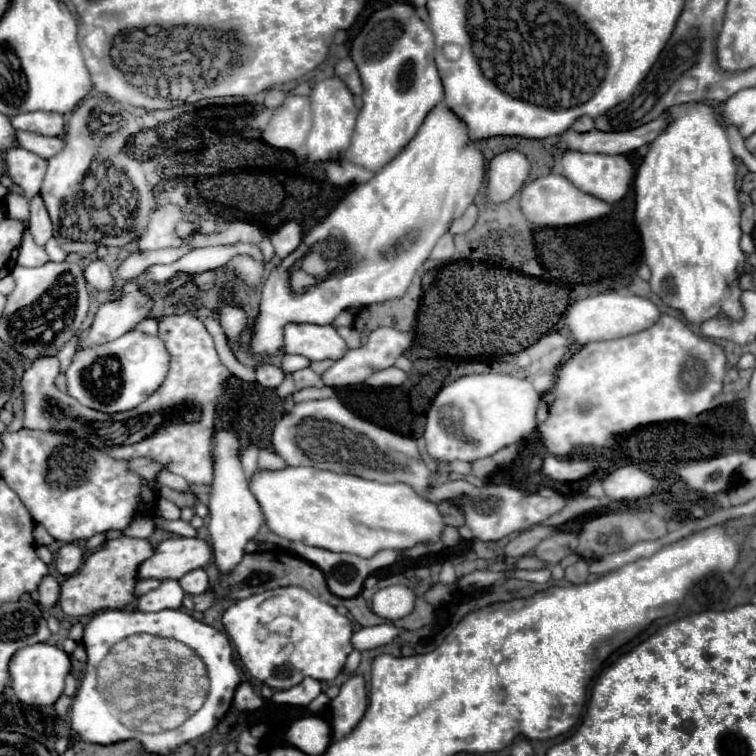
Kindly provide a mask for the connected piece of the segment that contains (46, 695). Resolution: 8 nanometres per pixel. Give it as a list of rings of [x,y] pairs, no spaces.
[[[37,643],[37,645],[23,647],[13,655],[9,673],[11,673],[11,687],[21,703],[47,707],[53,705],[63,695],[65,677],[71,673],[71,659],[63,649],[55,645]]]

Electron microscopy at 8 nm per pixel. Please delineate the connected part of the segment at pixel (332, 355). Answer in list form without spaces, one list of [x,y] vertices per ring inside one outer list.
[[[287,325],[285,327],[285,351],[293,355],[303,355],[309,361],[337,361],[347,353],[347,343],[331,325]]]

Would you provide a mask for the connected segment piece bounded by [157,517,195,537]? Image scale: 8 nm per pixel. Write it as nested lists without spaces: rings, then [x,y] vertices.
[[[157,517],[157,525],[161,525],[163,529],[175,533],[175,535],[181,535],[181,537],[193,537],[195,535],[195,529],[187,523],[187,521],[165,521],[161,517]]]

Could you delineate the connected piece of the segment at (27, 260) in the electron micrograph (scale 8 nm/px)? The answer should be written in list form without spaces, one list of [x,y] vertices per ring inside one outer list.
[[[27,231],[23,235],[23,241],[21,241],[21,247],[19,247],[19,257],[17,257],[17,263],[23,265],[23,267],[39,267],[39,265],[45,265],[49,261],[49,255],[45,253],[43,247],[37,247],[31,239],[31,233]]]

